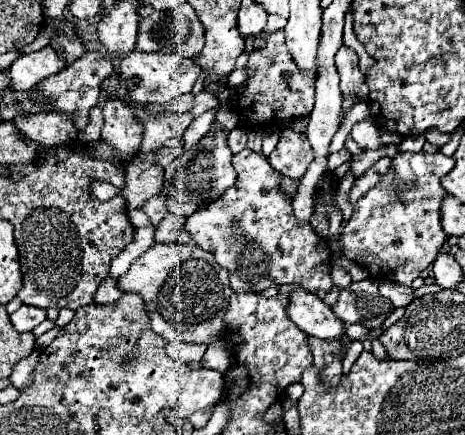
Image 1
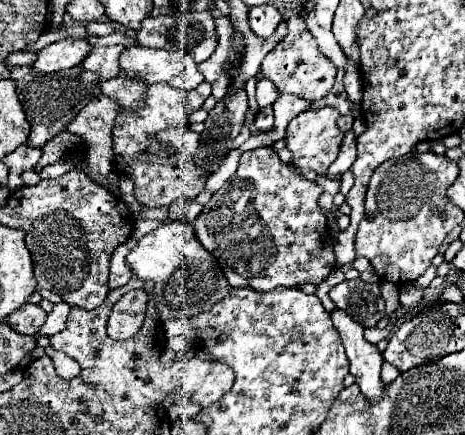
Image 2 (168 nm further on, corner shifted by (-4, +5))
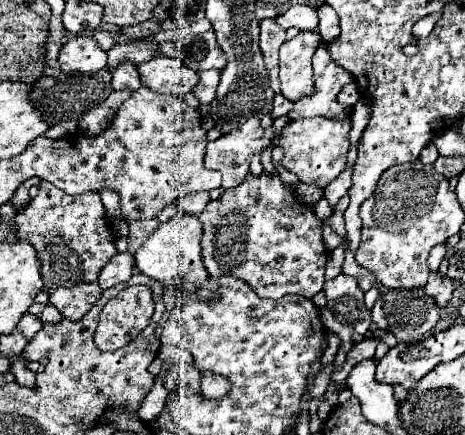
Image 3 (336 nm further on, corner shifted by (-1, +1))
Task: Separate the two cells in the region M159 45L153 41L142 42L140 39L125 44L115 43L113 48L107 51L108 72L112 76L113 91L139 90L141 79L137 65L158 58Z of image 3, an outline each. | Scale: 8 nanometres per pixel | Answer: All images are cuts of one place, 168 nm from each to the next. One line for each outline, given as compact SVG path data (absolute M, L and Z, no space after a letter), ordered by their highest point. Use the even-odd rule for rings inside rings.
M140 39L125 44L115 43L113 48L107 51L108 69L115 68L124 62L138 65L158 58L159 45L153 41L142 42Z
M124 62L115 68L108 69L108 72L112 76L111 87L113 87L113 91L126 89L136 91L141 88L139 71L137 65L133 63Z

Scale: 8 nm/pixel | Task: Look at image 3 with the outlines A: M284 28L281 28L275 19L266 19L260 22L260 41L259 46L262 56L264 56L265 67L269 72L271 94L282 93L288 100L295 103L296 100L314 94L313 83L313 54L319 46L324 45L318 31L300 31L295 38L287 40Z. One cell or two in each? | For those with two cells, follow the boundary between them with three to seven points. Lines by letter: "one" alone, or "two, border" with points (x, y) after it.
A: two, border (287, 40), (278, 49), (280, 92)

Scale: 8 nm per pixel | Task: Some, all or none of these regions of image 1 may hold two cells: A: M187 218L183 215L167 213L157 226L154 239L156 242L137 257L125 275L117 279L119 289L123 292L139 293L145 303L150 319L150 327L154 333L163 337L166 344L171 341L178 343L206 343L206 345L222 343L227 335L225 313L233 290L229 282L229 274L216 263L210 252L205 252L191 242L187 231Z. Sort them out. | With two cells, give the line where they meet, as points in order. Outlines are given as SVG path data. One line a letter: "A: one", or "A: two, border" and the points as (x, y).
A: two, border (156, 242), (173, 242), (190, 242)

